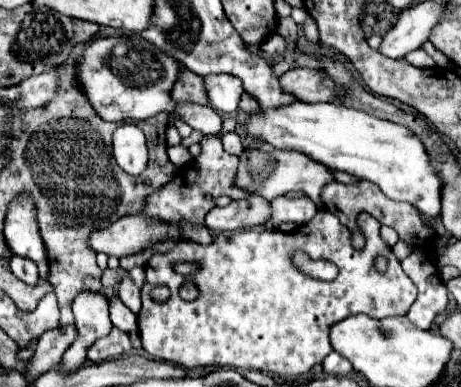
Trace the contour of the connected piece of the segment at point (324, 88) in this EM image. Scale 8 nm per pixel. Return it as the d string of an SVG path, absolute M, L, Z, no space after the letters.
M292 68L278 78L286 94L296 96L304 102L336 102L334 100L334 82L322 74L322 70L312 68Z

